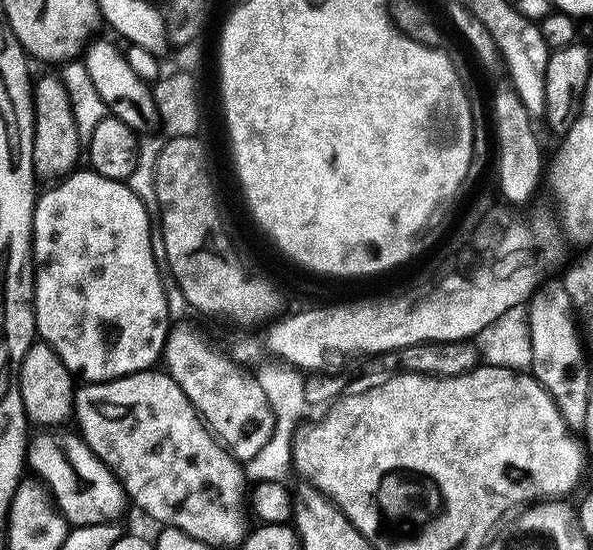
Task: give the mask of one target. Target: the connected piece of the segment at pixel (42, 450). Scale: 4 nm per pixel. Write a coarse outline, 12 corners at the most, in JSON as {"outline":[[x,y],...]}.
{"outline":[[41,431],[27,465],[70,526],[127,506],[121,482],[76,432]]}

